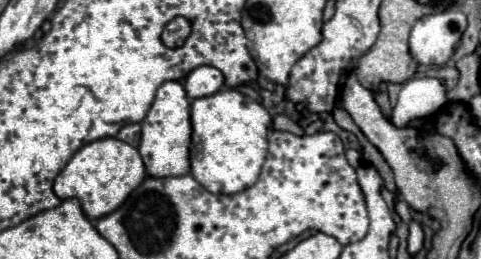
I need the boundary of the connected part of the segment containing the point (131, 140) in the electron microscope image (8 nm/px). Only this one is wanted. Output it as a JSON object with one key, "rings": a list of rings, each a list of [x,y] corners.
{"rings":[[[127,124],[127,126],[123,126],[123,128],[119,130],[117,138],[137,148],[137,146],[139,146],[139,140],[141,140],[141,126],[139,126],[139,124]]]}

